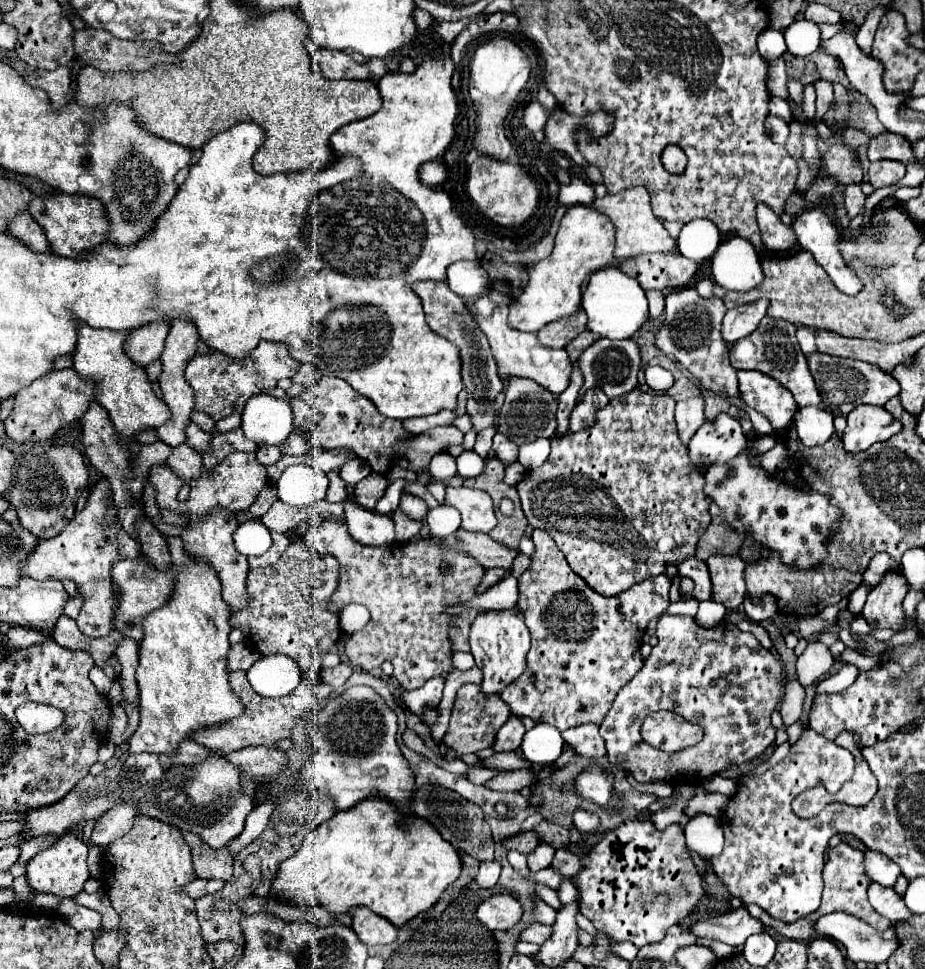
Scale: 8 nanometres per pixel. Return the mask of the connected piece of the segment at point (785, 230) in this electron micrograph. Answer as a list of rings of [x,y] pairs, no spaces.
[[[759,206],[757,208],[757,222],[759,222],[759,230],[761,230],[761,240],[767,250],[785,252],[797,242],[793,228],[785,226],[771,208]]]

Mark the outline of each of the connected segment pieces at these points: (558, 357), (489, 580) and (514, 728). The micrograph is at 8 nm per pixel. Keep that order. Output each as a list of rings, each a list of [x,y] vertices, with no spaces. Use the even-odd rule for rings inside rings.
[[[483,290],[479,296],[469,296],[465,300],[465,306],[467,310],[471,312],[471,318],[475,318],[479,330],[487,336],[489,340],[489,346],[491,346],[491,354],[497,362],[497,370],[499,370],[499,376],[503,380],[509,380],[509,378],[531,378],[535,380],[539,386],[543,386],[545,390],[549,390],[553,396],[559,396],[567,386],[569,386],[569,374],[571,374],[571,360],[567,356],[567,352],[561,348],[561,350],[547,350],[539,340],[537,340],[537,334],[529,334],[529,332],[517,332],[517,330],[511,330],[509,324],[507,324],[507,306],[497,306],[493,310],[493,314],[489,318],[481,316],[475,308],[475,302],[477,298],[485,296],[487,290]]]
[[[495,567],[487,569],[485,576],[483,576],[483,582],[481,582],[481,584],[479,584],[479,588],[477,588],[477,594],[485,592],[491,584],[499,582],[503,576],[505,576],[505,570],[503,568]]]
[[[511,716],[505,722],[505,726],[497,732],[495,742],[493,742],[493,750],[495,752],[511,752],[511,750],[517,750],[521,746],[523,734],[525,734],[525,728],[521,724],[521,718]]]

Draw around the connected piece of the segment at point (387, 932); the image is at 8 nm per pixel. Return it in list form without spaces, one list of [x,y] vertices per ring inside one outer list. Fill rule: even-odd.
[[[353,910],[353,932],[363,944],[391,944],[397,940],[399,930],[385,918],[377,918],[371,910]]]

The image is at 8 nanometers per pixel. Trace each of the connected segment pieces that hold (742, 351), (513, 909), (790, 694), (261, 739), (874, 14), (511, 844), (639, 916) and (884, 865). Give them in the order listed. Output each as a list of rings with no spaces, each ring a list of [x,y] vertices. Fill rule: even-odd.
[[[763,318],[759,328],[755,330],[755,334],[749,334],[747,338],[743,338],[735,346],[731,346],[729,356],[731,356],[731,366],[735,366],[735,370],[749,368],[749,370],[757,370],[757,372],[763,372],[763,374],[775,378],[783,388],[787,388],[793,394],[799,408],[805,408],[805,406],[825,408],[825,404],[815,388],[815,380],[807,368],[807,358],[799,350],[799,344],[795,338],[795,326],[791,326],[789,322]]]
[[[491,896],[477,908],[477,918],[489,930],[511,930],[521,922],[523,908],[511,896]]]
[[[797,680],[785,684],[785,696],[783,696],[783,702],[779,706],[779,712],[783,716],[785,726],[791,726],[799,720],[801,710],[803,710],[803,698],[805,698],[805,688]]]
[[[243,670],[231,672],[229,674],[229,680],[231,680],[233,690],[243,700],[243,706],[245,706],[243,716],[235,718],[233,722],[225,722],[221,726],[215,726],[215,728],[205,728],[205,730],[201,730],[201,732],[197,732],[193,736],[195,742],[207,744],[209,748],[221,750],[221,752],[233,752],[233,750],[239,750],[243,746],[273,746],[275,742],[279,742],[283,738],[291,738],[295,724],[309,710],[313,710],[313,706],[317,702],[317,698],[311,692],[311,684],[307,680],[303,680],[291,694],[281,696],[281,698],[265,698],[265,696],[259,696],[251,688],[251,684],[247,680],[247,672],[243,672]]]
[[[877,6],[875,10],[871,10],[871,14],[867,14],[865,24],[863,24],[861,30],[855,34],[855,42],[857,42],[857,46],[859,46],[867,56],[871,56],[873,36],[875,36],[875,30],[877,30],[879,20],[883,18],[883,14],[885,14],[885,8],[883,8],[883,6]]]
[[[527,832],[527,834],[517,834],[517,836],[509,838],[509,840],[505,840],[503,846],[505,846],[507,850],[513,850],[513,848],[515,848],[515,850],[519,850],[519,852],[523,852],[523,854],[529,854],[529,852],[535,850],[537,842],[539,842],[537,834],[535,834],[535,832]]]
[[[631,820],[631,846],[635,846],[635,854],[627,858],[627,870],[619,874],[619,882],[615,882],[615,898],[611,898],[611,902],[615,902],[615,914],[589,920],[611,940],[629,940],[637,948],[643,948],[663,940],[667,926],[681,922],[693,912],[703,898],[703,878],[693,864],[689,848],[685,846],[679,824],[657,830],[649,820]],[[599,922],[619,922],[619,930],[603,930]]]
[[[867,850],[865,864],[867,864],[867,874],[871,874],[873,882],[877,882],[881,886],[895,886],[897,878],[901,876],[899,866],[895,866],[895,862],[883,858],[883,854],[875,854],[875,852]]]

